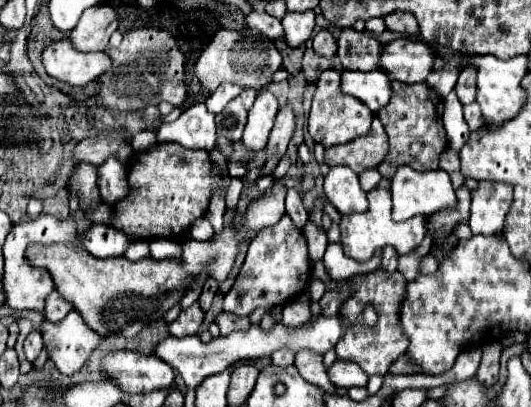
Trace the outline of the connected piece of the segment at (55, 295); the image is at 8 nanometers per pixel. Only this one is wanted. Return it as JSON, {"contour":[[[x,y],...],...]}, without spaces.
{"contour":[[[52,291],[52,295],[48,295],[48,299],[46,299],[46,319],[48,319],[48,321],[56,323],[56,321],[64,319],[64,315],[66,315],[70,309],[72,309],[72,303],[64,301],[58,291]]]}

